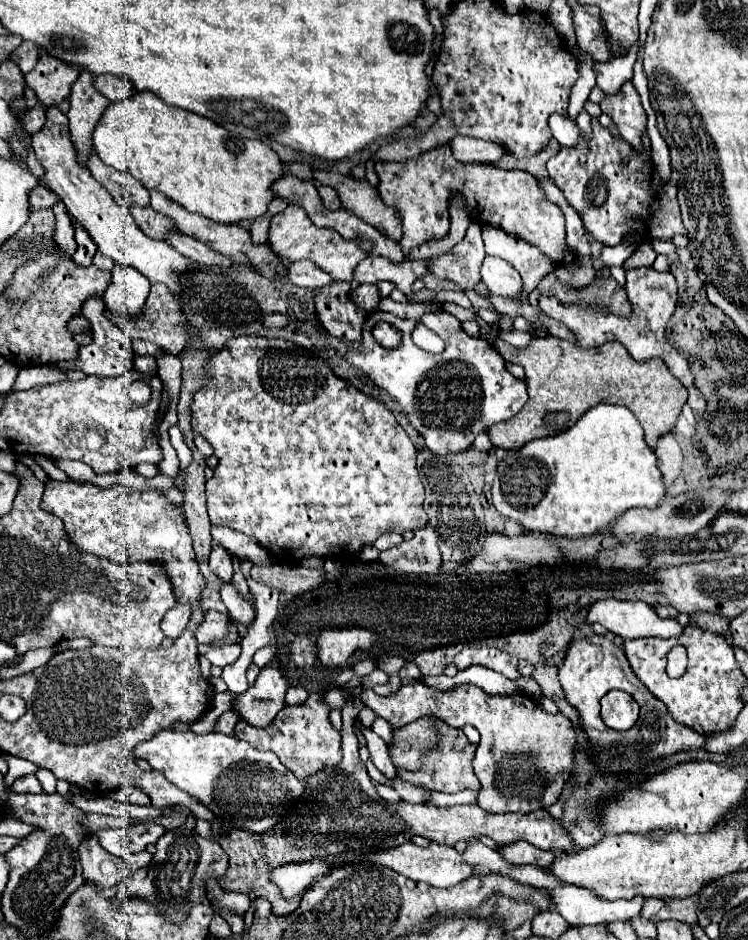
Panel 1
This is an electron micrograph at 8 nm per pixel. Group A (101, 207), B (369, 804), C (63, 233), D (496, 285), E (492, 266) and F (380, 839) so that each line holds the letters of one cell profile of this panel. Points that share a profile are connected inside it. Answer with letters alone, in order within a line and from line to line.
A
B F
C
D E

